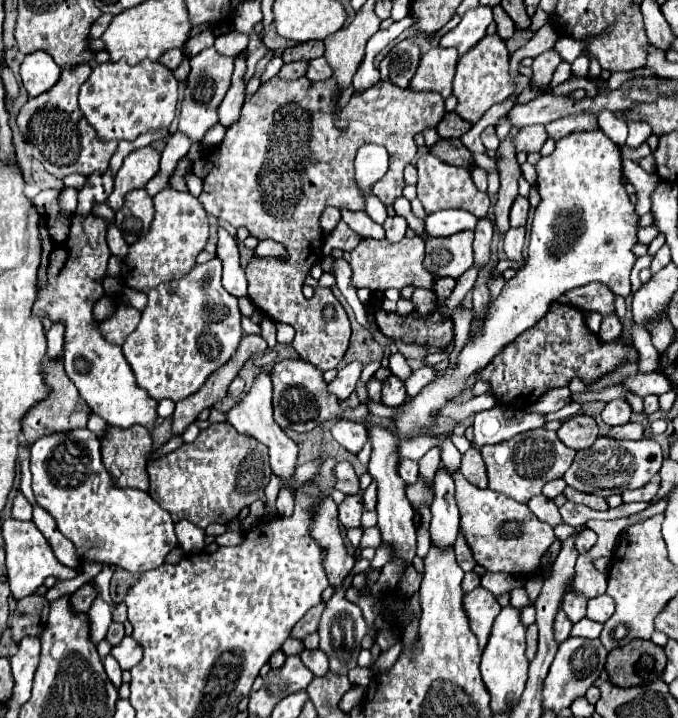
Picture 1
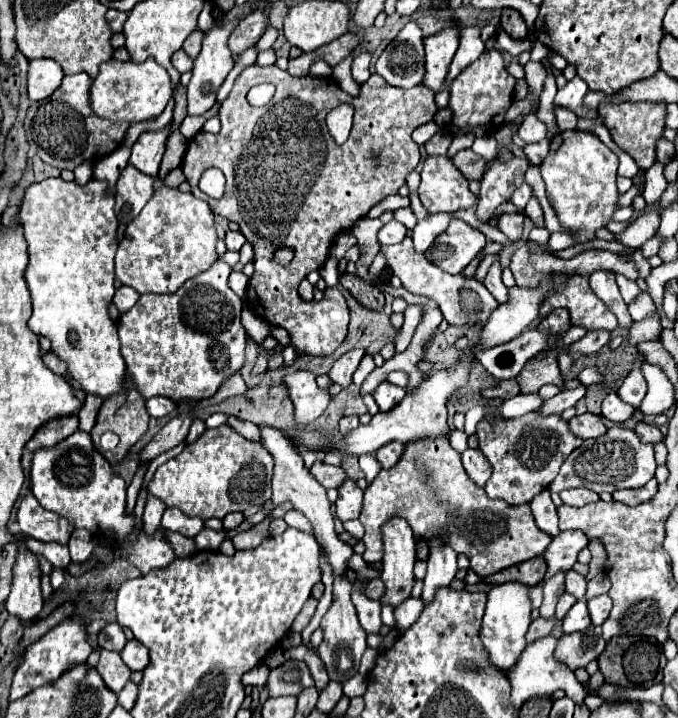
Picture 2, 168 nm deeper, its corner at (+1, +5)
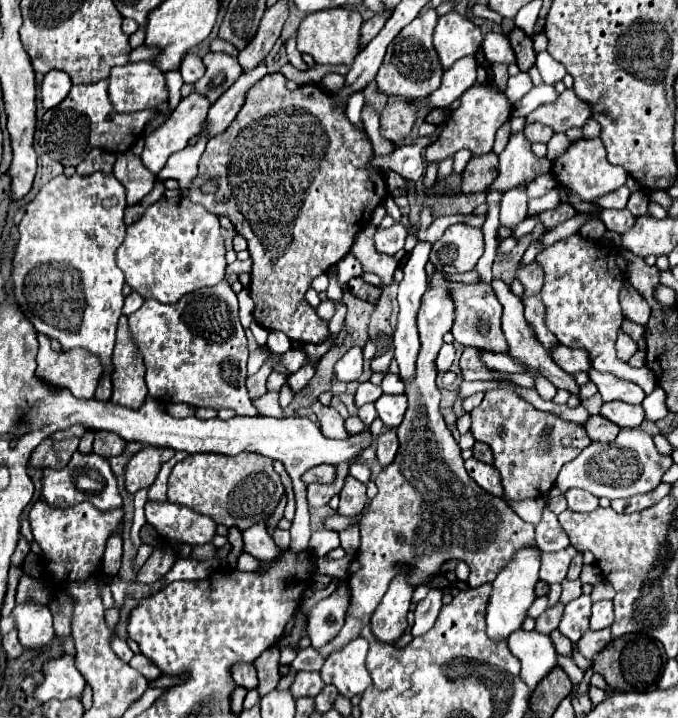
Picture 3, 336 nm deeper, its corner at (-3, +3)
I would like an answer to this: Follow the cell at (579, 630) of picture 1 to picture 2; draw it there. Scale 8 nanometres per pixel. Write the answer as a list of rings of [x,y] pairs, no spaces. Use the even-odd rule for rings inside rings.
[[[576,601],[572,605],[572,609],[566,613],[566,617],[562,619],[562,631],[566,635],[574,633],[574,631],[586,631],[590,627],[590,617],[588,617],[588,607],[586,601]]]

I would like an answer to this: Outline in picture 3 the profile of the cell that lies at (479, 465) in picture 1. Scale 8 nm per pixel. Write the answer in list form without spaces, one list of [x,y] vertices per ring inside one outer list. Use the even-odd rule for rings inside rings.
[[[470,457],[470,459],[466,461],[466,469],[468,469],[470,477],[472,477],[476,483],[480,483],[480,487],[482,487],[484,491],[488,491],[490,495],[498,495],[498,497],[502,495],[500,475],[498,475],[498,471],[496,471],[492,465],[482,463],[482,461]]]

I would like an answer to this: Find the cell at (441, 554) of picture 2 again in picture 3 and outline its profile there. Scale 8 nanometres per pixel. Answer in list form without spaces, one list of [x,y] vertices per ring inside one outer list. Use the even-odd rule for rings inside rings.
[[[432,587],[428,591],[428,595],[416,605],[416,609],[414,609],[416,621],[412,625],[412,637],[424,635],[434,625],[438,613],[440,613],[440,607],[442,607],[442,595],[444,595],[442,587]]]

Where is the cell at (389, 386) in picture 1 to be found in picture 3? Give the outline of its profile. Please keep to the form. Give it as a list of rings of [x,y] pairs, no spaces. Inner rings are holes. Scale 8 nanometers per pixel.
[[[382,395],[376,401],[378,417],[384,421],[386,427],[398,427],[402,423],[402,415],[406,411],[406,395]]]

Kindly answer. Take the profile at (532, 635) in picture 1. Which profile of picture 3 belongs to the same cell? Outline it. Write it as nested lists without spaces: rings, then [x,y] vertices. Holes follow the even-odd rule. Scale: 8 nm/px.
[[[558,603],[554,607],[548,607],[538,619],[536,619],[536,631],[542,633],[542,635],[550,635],[554,629],[558,629],[560,625],[560,619],[562,619],[562,611],[564,611],[564,605]]]

